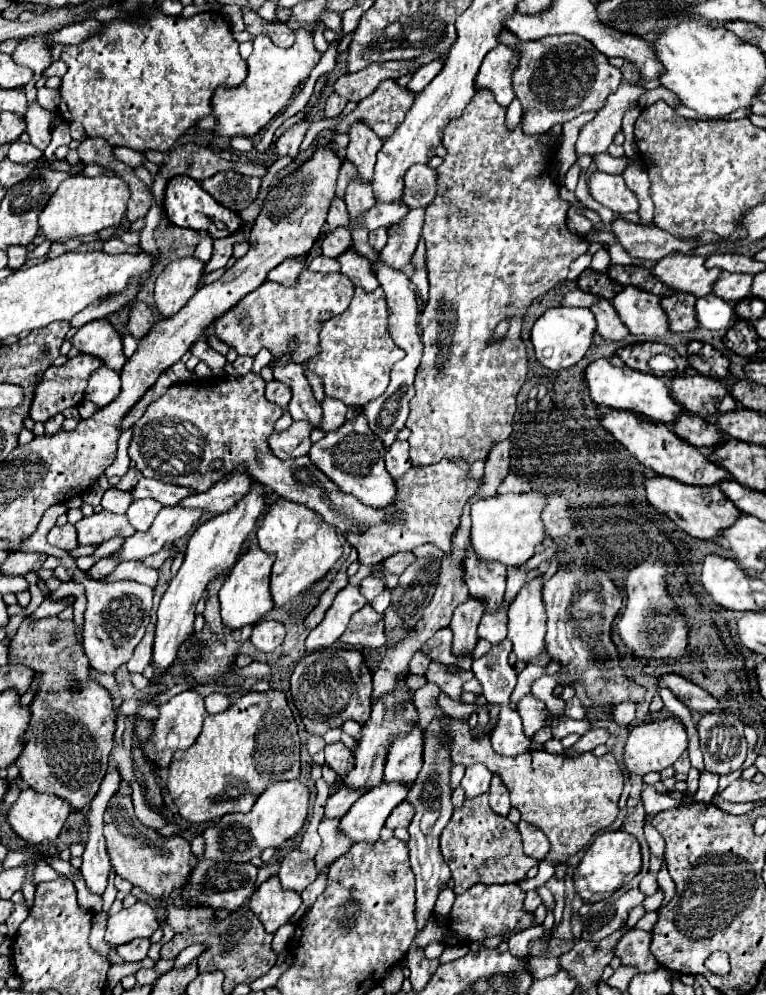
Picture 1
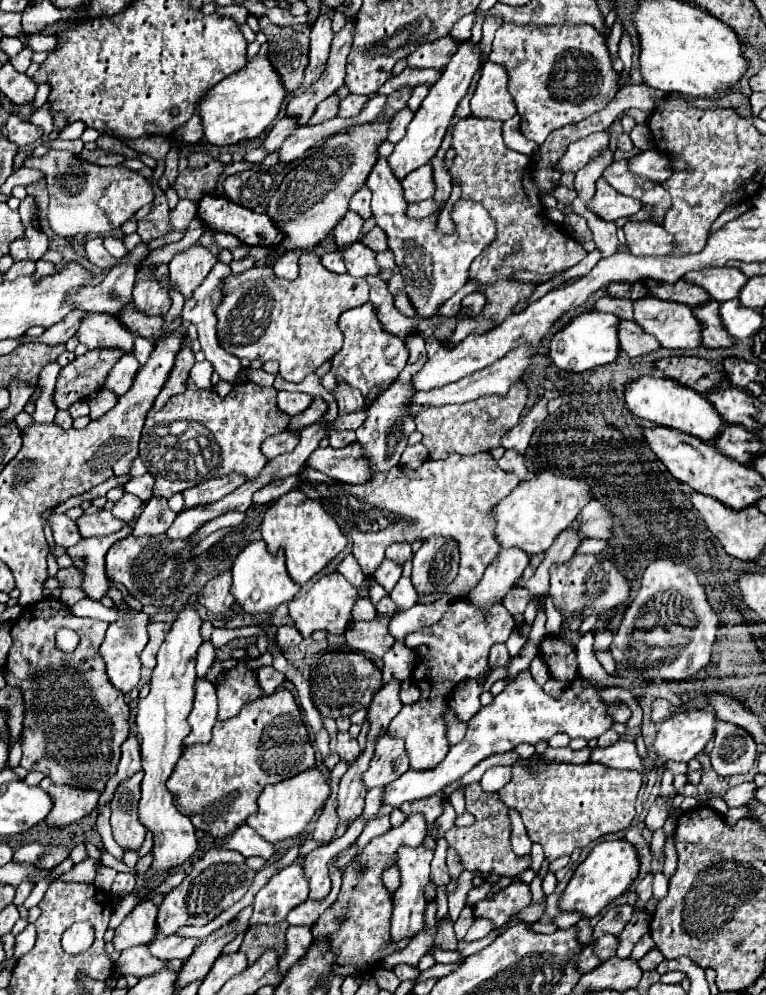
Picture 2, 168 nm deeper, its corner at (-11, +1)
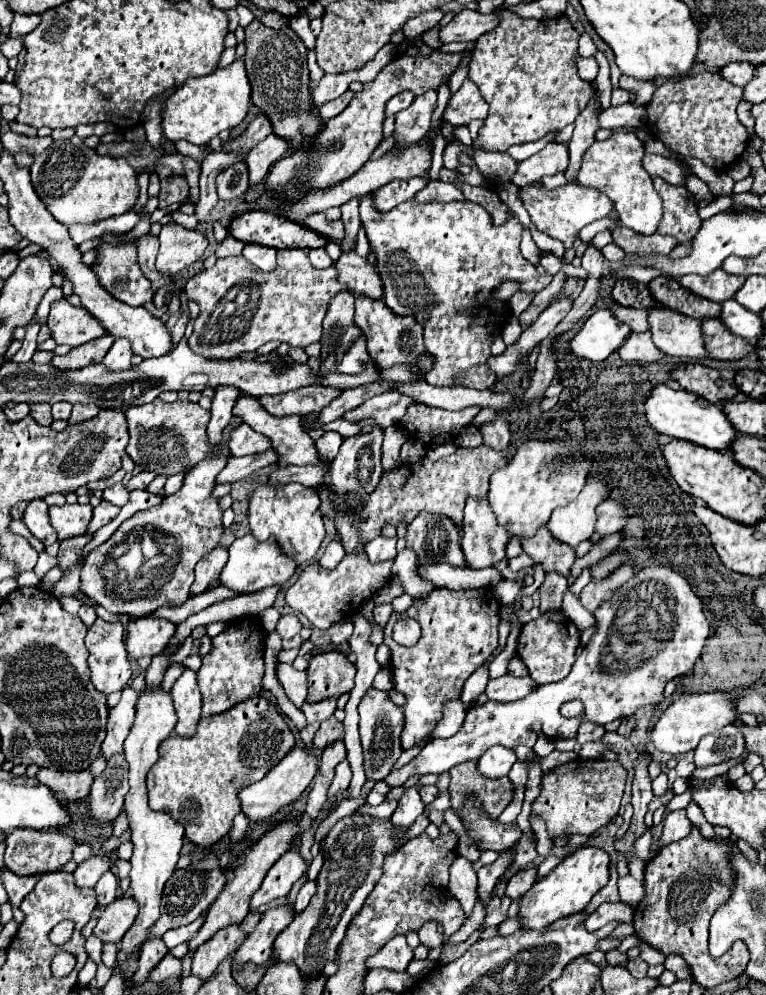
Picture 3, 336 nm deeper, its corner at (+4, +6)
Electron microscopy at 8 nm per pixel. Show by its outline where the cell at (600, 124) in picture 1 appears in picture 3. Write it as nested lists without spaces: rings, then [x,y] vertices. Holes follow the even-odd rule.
[[[560,142],[546,144],[538,154],[518,162],[512,182],[520,188],[538,182],[542,176],[552,176],[568,168],[568,146]]]

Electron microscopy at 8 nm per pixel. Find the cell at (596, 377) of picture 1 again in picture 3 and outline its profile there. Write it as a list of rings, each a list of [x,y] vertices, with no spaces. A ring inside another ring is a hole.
[[[656,384],[650,392],[650,396],[644,402],[646,408],[646,420],[648,424],[660,432],[666,434],[670,438],[678,438],[678,440],[686,440],[704,448],[712,448],[712,450],[726,450],[730,448],[732,440],[736,438],[736,430],[730,424],[730,420],[726,418],[726,414],[722,412],[722,404],[712,404],[704,398],[700,398],[698,394],[692,394],[688,390],[674,390],[666,384]]]

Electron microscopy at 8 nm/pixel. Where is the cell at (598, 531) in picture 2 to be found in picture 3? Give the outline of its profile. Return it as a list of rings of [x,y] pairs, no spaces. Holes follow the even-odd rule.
[[[604,500],[600,508],[596,508],[596,514],[598,514],[596,532],[600,536],[620,532],[620,528],[624,526],[624,508],[614,500]]]

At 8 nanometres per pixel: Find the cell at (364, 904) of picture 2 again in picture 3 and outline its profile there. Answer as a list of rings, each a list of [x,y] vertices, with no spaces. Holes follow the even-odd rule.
[[[412,786],[398,800],[398,808],[392,814],[390,822],[392,822],[392,826],[410,826],[422,814],[422,810],[424,810],[424,804],[418,796],[418,786]]]

